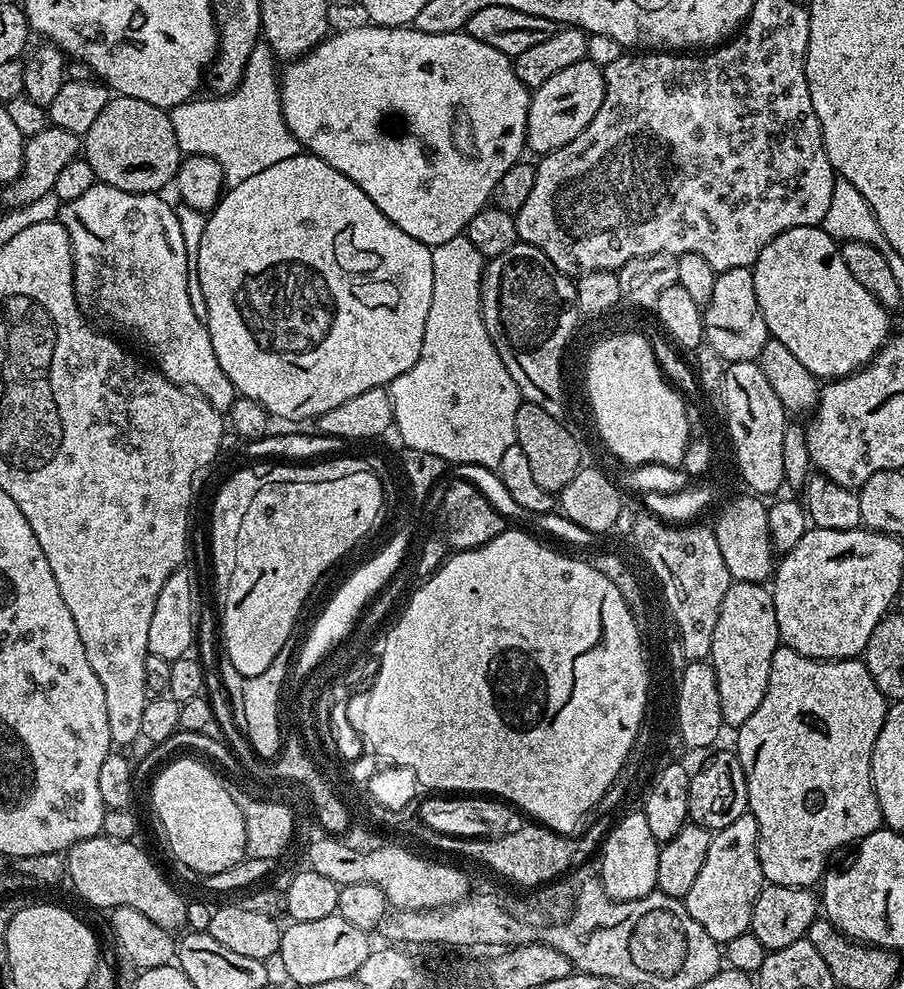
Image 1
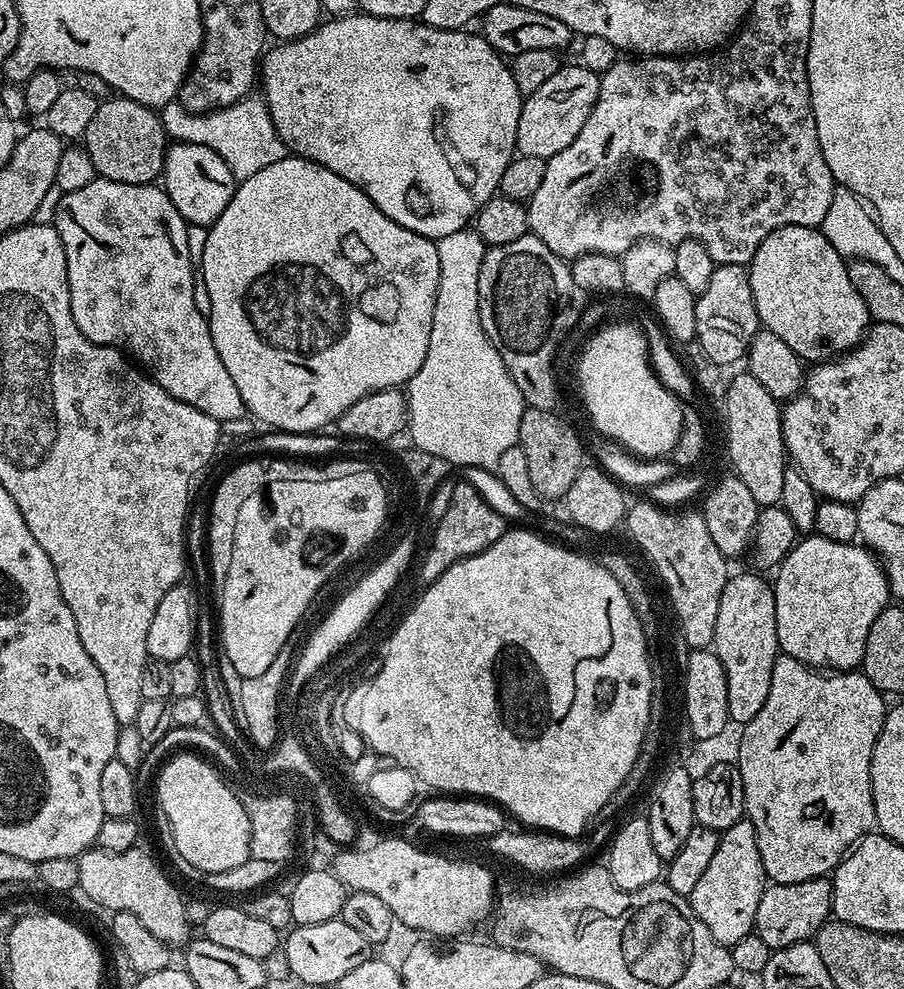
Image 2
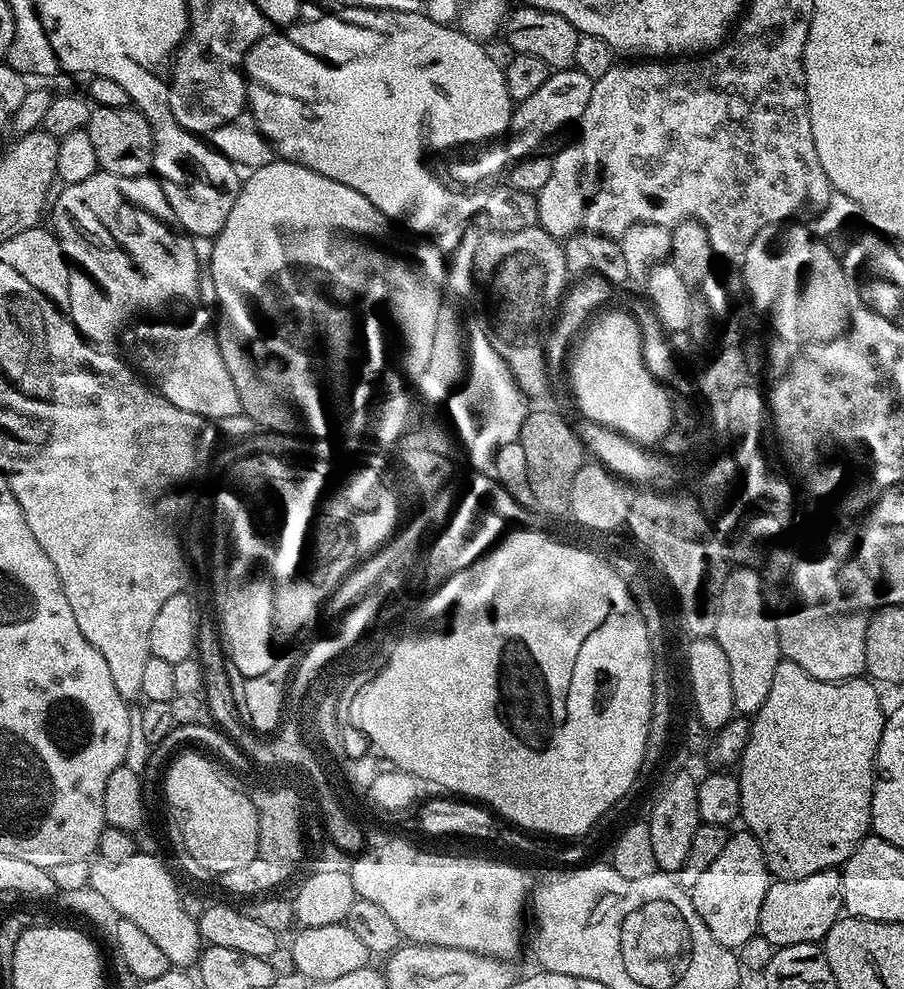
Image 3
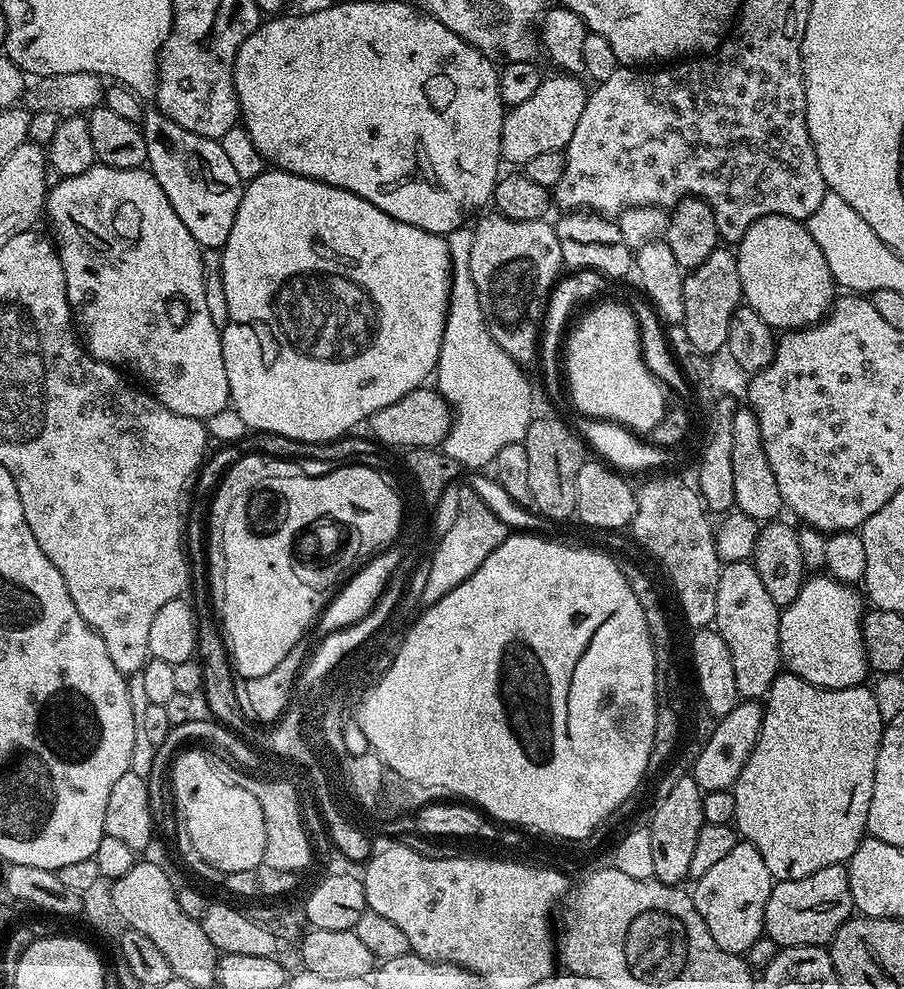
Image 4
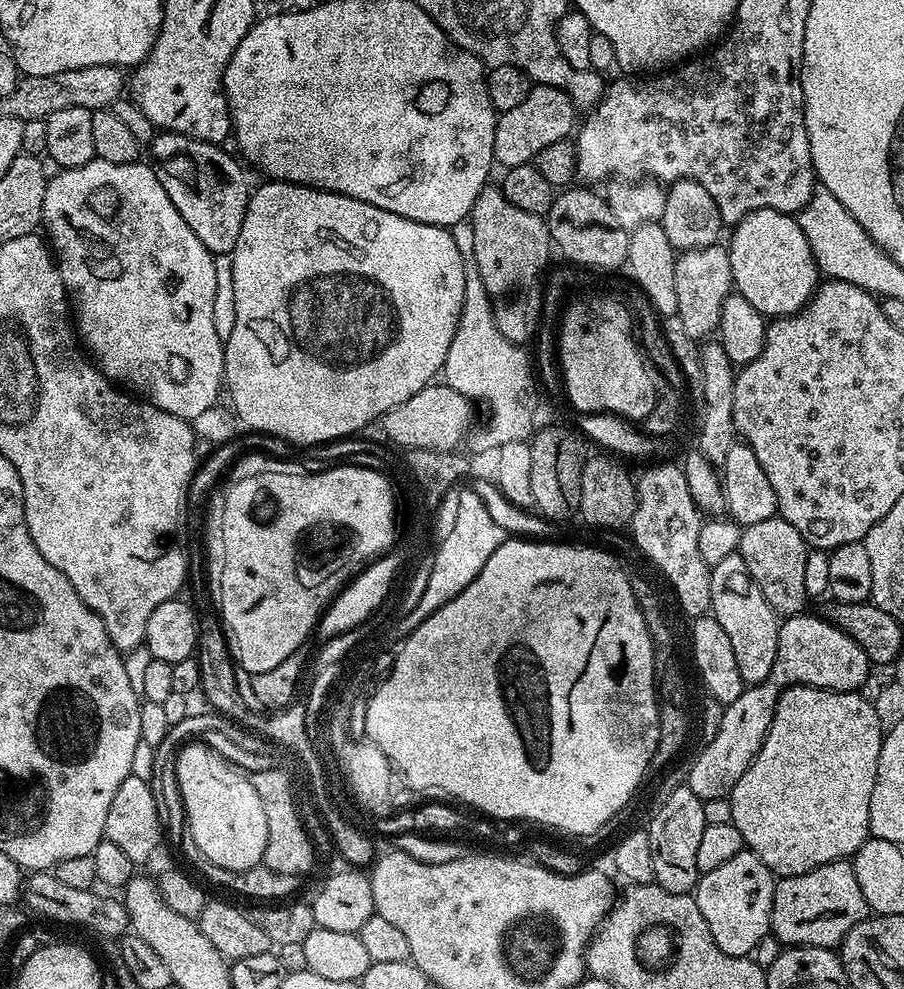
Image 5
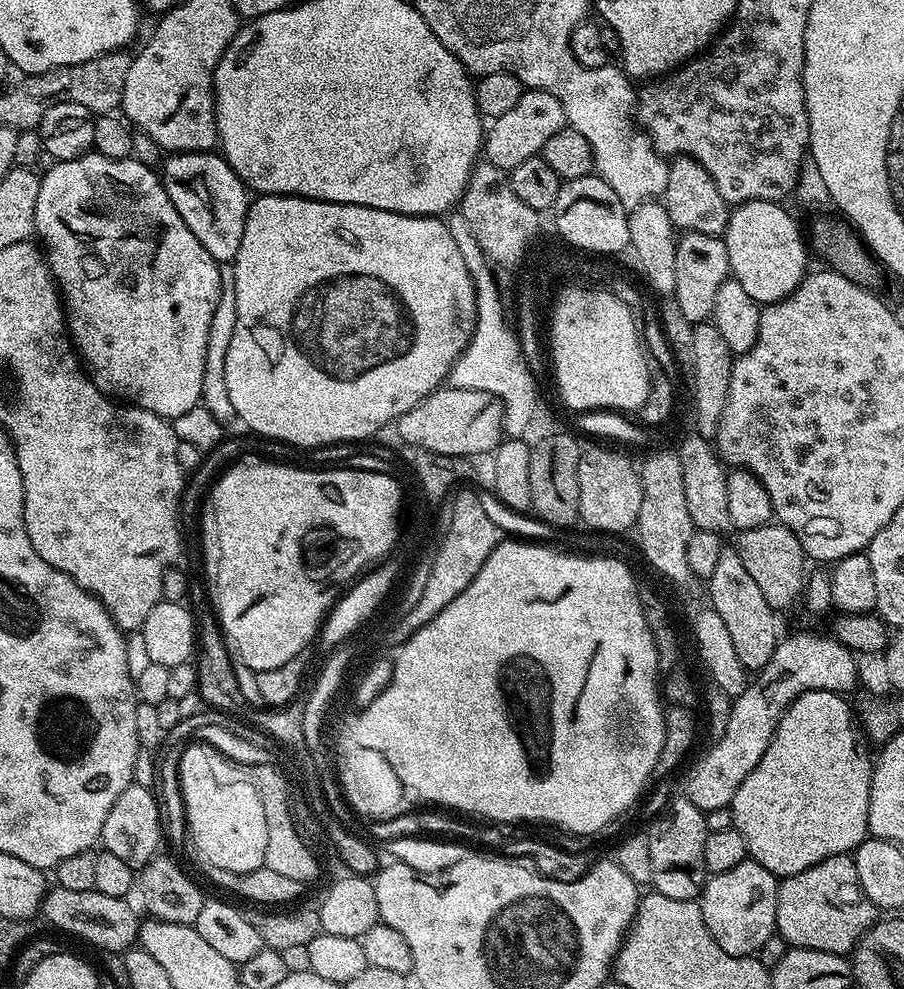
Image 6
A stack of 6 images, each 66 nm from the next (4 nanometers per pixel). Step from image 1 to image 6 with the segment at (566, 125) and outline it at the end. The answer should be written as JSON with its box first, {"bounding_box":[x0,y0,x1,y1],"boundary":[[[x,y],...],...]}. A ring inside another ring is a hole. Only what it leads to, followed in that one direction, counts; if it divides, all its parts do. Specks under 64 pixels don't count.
{"bounding_box":[482,88,565,170],"boundary":[[[529,88],[522,94],[522,98],[518,98],[517,104],[507,114],[502,114],[502,118],[491,121],[484,137],[482,152],[487,163],[511,170],[521,162],[526,162],[526,158],[541,155],[546,141],[554,138],[554,134],[558,134],[558,130],[562,130],[565,126],[562,102],[558,102],[554,94]]]}

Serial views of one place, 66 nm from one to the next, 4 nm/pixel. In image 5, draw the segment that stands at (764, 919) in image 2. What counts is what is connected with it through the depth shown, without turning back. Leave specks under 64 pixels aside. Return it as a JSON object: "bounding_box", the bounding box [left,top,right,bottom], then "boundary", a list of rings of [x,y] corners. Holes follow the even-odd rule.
{"bounding_box":[771,858,870,949],"boundary":[[[845,858],[818,866],[806,874],[777,879],[772,903],[771,935],[777,936],[781,945],[784,946],[835,949],[842,944],[852,926],[857,926],[869,916],[870,909],[862,894],[862,886],[858,886],[855,863],[851,859]]]}

